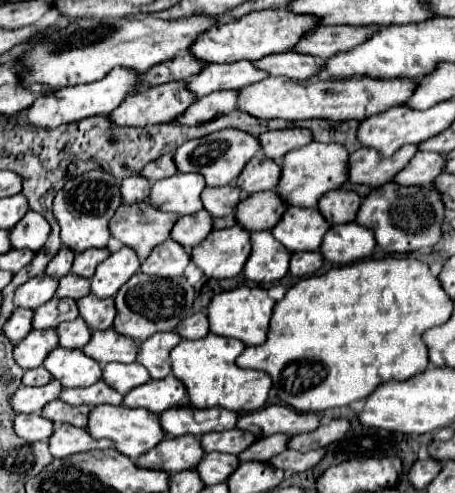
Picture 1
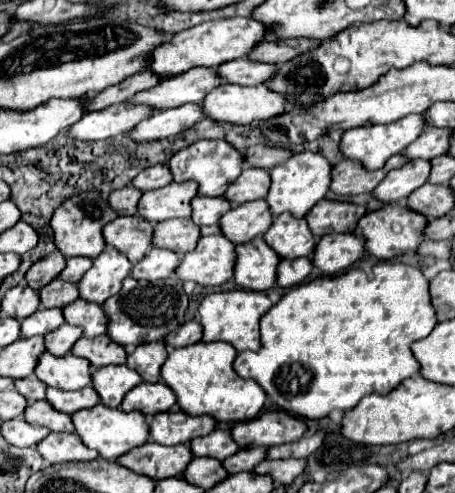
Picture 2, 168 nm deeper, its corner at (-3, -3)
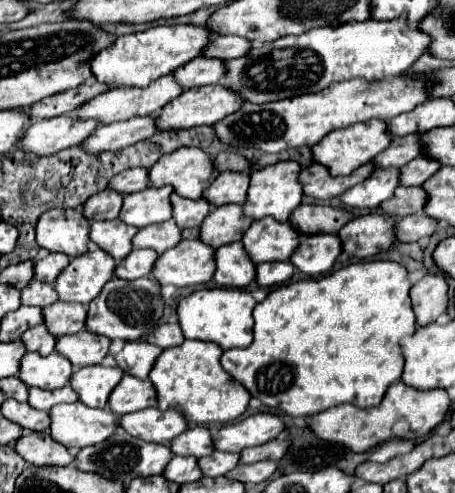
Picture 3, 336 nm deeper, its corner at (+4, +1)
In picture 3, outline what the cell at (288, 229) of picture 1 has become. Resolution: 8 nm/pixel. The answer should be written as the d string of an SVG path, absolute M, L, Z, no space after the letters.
M266 216L264 220L254 220L248 232L244 232L242 242L254 264L282 262L296 252L300 234L290 222L278 222L272 220L272 216Z

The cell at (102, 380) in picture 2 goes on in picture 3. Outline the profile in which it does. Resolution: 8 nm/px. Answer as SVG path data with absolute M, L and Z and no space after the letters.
M84 366L78 368L72 376L72 388L80 394L80 402L92 408L106 408L110 392L122 380L124 372L120 368L106 366Z

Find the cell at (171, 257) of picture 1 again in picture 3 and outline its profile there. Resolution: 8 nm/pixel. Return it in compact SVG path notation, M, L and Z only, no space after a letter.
M134 248L114 270L114 274L118 278L124 278L124 280L136 280L136 278L142 278L142 276L148 276L154 268L158 260L158 254L144 248Z

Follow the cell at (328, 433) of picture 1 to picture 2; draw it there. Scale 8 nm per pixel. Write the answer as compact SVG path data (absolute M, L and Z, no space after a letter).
M315 432L311 436L303 436L301 440L293 442L293 444L279 444L279 446L267 450L267 458L271 458L271 456L297 456L297 458L307 458L309 454L313 454L323 444L323 438L325 438L323 432Z

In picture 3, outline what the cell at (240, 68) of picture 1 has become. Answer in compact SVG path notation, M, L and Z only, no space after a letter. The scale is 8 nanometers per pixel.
M168 74L168 76L162 76L160 80L156 80L156 84L150 84L148 88L114 88L114 90L108 90L104 94L92 98L84 106L80 106L76 116L80 120L96 118L100 124L112 124L112 122L118 122L118 120L128 120L132 116L160 114L162 108L170 100L174 100L174 96L180 96L182 92L184 92L184 88L180 88L180 84L176 84L176 78L172 74Z

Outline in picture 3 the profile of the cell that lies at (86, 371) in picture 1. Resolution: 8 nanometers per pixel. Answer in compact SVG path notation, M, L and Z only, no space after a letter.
M26 352L20 364L20 380L26 386L38 386L44 390L56 390L70 382L72 364L68 358L52 352L50 356L40 356L36 352Z

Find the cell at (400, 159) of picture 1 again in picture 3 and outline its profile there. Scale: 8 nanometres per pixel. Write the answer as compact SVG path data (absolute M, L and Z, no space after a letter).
M368 162L368 164L360 166L352 176L330 176L328 168L324 168L322 164L310 164L300 174L300 182L304 186L306 196L310 196L314 200L330 200L330 198L340 196L348 188L364 182L374 170L376 170L376 166L372 162Z

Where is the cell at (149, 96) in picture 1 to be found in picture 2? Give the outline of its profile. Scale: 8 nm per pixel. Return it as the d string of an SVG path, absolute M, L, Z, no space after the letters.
M115 104L103 112L85 112L81 120L69 126L67 136L81 142L107 140L117 134L127 134L139 120L145 120L151 114L153 112L147 112L147 108L123 108L123 104Z

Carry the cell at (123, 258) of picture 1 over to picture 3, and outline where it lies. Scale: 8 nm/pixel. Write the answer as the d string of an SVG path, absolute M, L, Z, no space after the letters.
M96 248L72 258L68 268L58 276L54 290L64 302L90 304L102 292L104 284L112 280L114 270L114 258Z

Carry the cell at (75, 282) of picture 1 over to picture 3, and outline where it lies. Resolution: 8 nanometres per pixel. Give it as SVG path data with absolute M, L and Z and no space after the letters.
M32 280L32 284L28 284L22 290L22 304L28 304L28 306L46 308L48 304L54 304L56 300L58 300L58 296L56 296L54 288L40 280Z

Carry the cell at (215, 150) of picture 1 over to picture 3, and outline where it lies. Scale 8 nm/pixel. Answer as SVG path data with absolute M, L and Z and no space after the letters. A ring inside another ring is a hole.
M178 148L164 154L150 170L152 186L170 184L184 198L198 198L206 190L206 182L216 174L212 160L200 148ZM200 192L200 194L198 194Z

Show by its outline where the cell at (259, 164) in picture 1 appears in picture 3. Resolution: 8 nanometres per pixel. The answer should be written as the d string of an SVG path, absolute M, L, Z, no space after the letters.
M220 172L218 178L204 192L204 198L212 204L212 208L220 204L244 204L244 196L248 192L248 172Z

